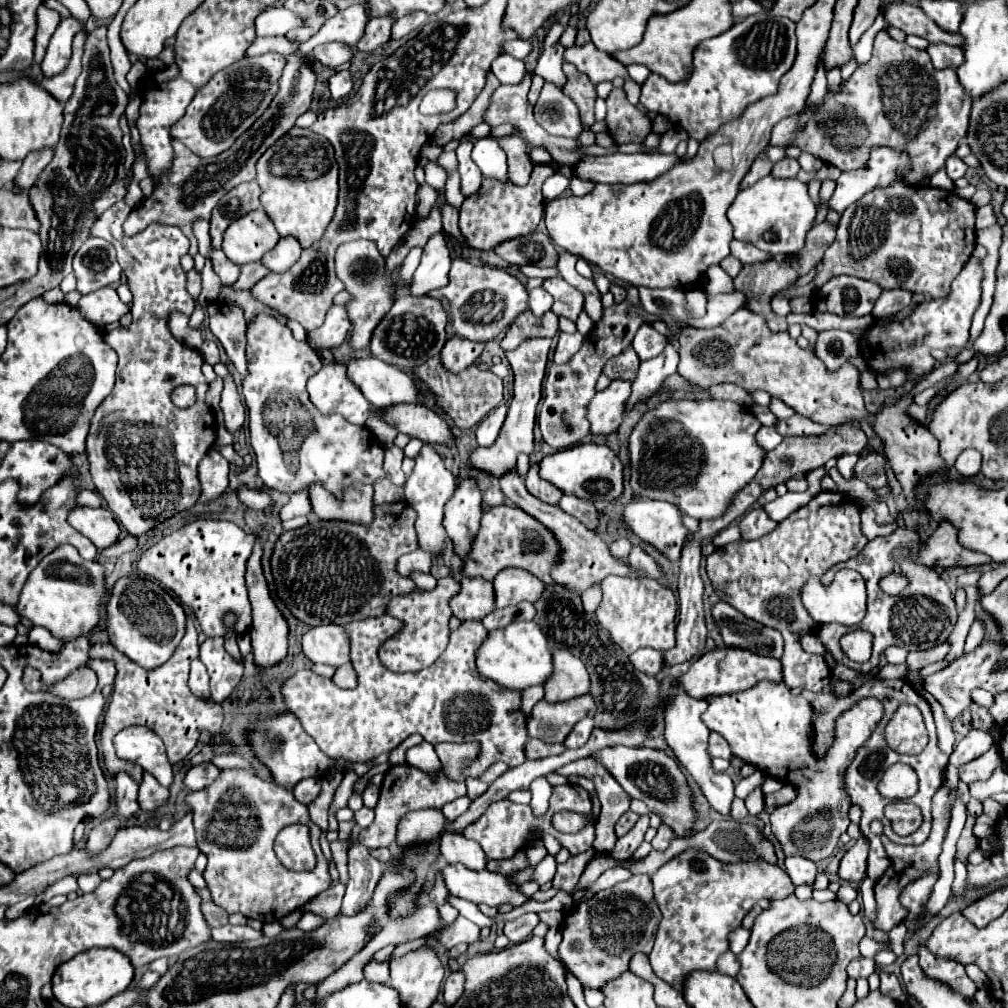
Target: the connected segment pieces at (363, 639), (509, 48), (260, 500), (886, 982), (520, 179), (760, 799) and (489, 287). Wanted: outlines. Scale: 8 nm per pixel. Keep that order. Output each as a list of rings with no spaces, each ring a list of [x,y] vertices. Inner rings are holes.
[[[387,614],[376,619],[362,619],[352,621],[344,625],[344,631],[350,641],[350,661],[358,675],[356,689],[338,689],[330,679],[318,677],[314,673],[296,673],[290,679],[286,679],[280,687],[282,699],[286,707],[300,719],[304,731],[316,741],[316,745],[332,759],[342,757],[348,761],[372,761],[380,753],[392,751],[396,745],[400,745],[408,735],[420,733],[424,741],[438,745],[442,741],[450,743],[480,743],[480,753],[476,759],[468,761],[462,767],[464,777],[478,777],[490,763],[504,761],[508,767],[522,765],[526,761],[524,755],[524,743],[528,739],[526,731],[526,715],[522,713],[522,693],[512,689],[502,689],[494,681],[482,677],[478,669],[474,669],[474,653],[478,649],[478,643],[486,637],[486,629],[482,621],[462,621],[462,625],[454,631],[450,631],[450,641],[446,651],[424,671],[418,673],[390,673],[380,661],[378,661],[378,650],[380,645],[395,635],[404,627],[399,619]]]
[[[528,40],[521,42],[503,42],[504,50],[507,54],[523,60],[532,50],[532,46]]]
[[[240,487],[238,489],[238,499],[244,505],[248,505],[250,509],[260,509],[260,511],[272,507],[272,503],[274,503],[268,491],[256,491],[256,489],[250,489],[250,487]]]
[[[876,971],[880,975],[880,991],[884,995],[890,995],[892,999],[905,1003],[907,1001],[907,995],[900,987],[900,981],[896,979],[896,975],[892,973],[886,973],[886,971]]]
[[[508,137],[508,139],[500,139],[500,145],[508,155],[510,181],[516,185],[526,185],[534,167],[528,157],[526,143],[520,137]]]
[[[757,787],[748,795],[748,799],[745,799],[745,805],[750,815],[757,815],[764,809],[764,793],[760,787]]]
[[[465,259],[452,260],[448,287],[436,289],[430,295],[444,301],[448,311],[448,337],[460,335],[472,341],[488,341],[506,331],[518,313],[528,307],[528,293],[516,277],[508,275],[504,269]]]

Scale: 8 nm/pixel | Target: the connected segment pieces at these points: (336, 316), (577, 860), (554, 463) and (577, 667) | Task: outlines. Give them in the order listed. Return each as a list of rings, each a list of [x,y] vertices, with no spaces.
[[[332,305],[326,313],[324,325],[310,335],[310,341],[316,343],[318,347],[334,351],[346,341],[348,331],[350,331],[350,321],[344,311],[344,305]]]
[[[594,849],[580,853],[580,855],[572,855],[566,863],[558,865],[556,875],[552,879],[552,887],[558,891],[564,891],[568,895],[574,895],[578,891],[578,883],[580,883],[580,875],[586,867],[586,863],[594,857]]]
[[[582,443],[570,449],[562,449],[554,455],[546,455],[540,461],[540,477],[550,481],[562,493],[586,499],[586,501],[612,501],[622,495],[622,465],[612,449],[598,443]]]
[[[554,649],[552,659],[554,659],[554,671],[550,679],[544,683],[546,691],[544,699],[548,703],[566,701],[588,691],[590,677],[578,657],[574,657],[570,651]]]

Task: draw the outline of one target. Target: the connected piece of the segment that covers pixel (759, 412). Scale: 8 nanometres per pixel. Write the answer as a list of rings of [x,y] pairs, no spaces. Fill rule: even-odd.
[[[752,405],[750,411],[754,411],[756,419],[762,423],[762,425],[774,425],[776,423],[776,417],[770,413],[770,409],[762,407],[762,405]]]

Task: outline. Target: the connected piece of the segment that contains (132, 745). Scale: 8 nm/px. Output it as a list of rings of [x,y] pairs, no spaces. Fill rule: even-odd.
[[[130,726],[114,737],[114,747],[119,758],[140,765],[154,775],[160,785],[172,785],[172,765],[166,759],[162,739],[144,726]]]

